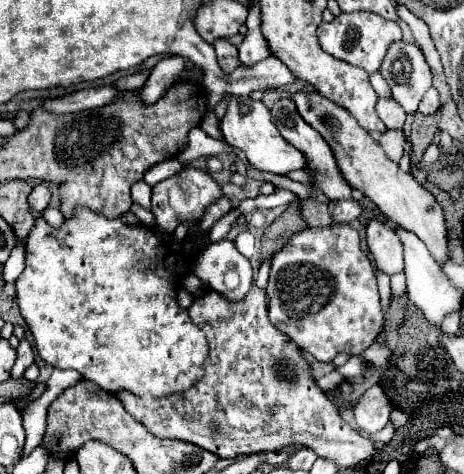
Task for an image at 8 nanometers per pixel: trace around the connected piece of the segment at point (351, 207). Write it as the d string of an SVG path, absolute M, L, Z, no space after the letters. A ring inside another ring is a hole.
M331 200L329 202L329 214L333 216L333 222L347 224L361 214L361 204L357 200Z

